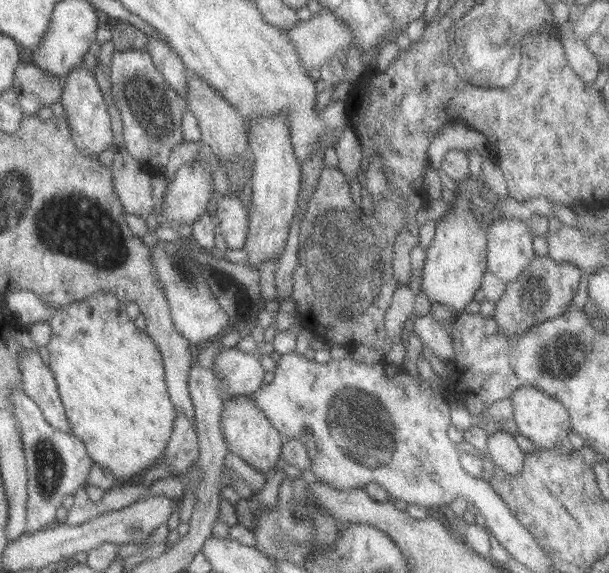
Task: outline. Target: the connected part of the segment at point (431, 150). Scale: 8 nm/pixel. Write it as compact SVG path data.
M450 104L444 111L447 116L446 123L426 148L426 157L430 167L435 171L439 170L443 155L447 153L447 150L464 153L476 150L481 158L485 159L489 156L486 137L459 121L459 107L456 104Z

